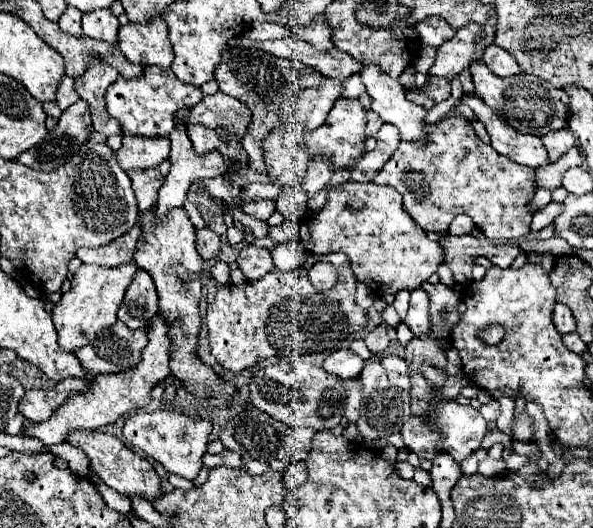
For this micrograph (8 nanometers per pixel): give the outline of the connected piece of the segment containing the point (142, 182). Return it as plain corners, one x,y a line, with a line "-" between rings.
154,167
154,169
146,169
146,171
128,171
130,179
132,179
132,189
136,193
138,199
138,209
140,211
148,211
158,197
158,189
164,183
164,175

